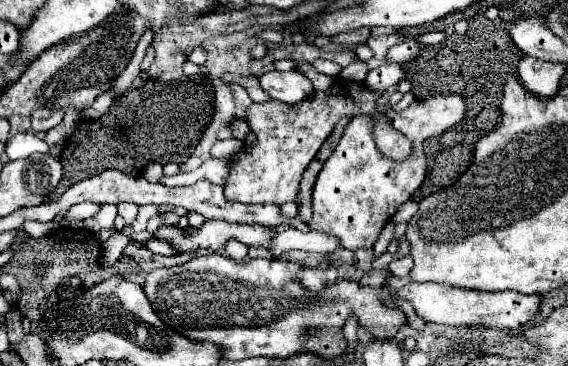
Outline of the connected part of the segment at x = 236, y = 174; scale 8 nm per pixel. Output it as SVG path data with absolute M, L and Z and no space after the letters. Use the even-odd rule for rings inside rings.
M336 78L330 92L314 92L298 104L286 104L278 100L268 100L264 104L250 104L246 112L246 122L256 136L256 144L244 146L230 158L230 176L224 186L224 196L228 202L294 202L298 196L298 186L302 172L308 168L310 160L316 156L332 128L342 116L376 114L376 102L384 94L382 90L370 90L364 82Z

